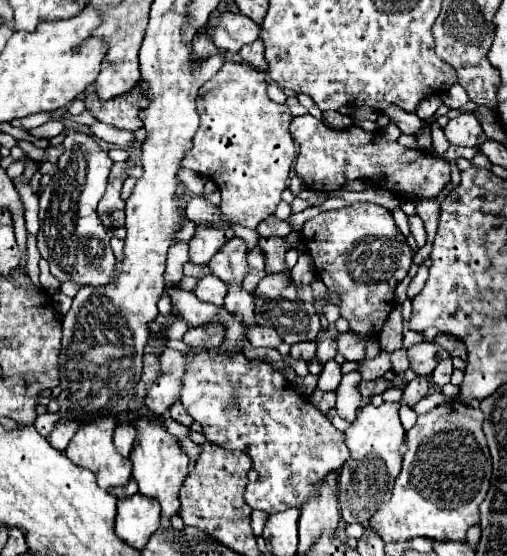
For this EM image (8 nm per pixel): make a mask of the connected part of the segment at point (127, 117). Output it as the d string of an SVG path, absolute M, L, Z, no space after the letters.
M143 82L135 86L129 94L111 98L107 102L101 102L93 92L85 96L85 108L95 116L99 122L111 124L121 130L135 132L141 128L139 110L147 108L147 98L143 98Z

